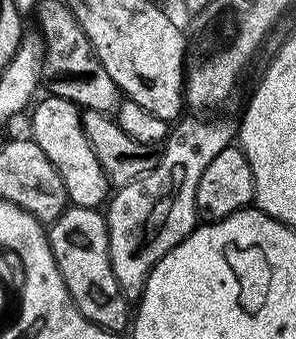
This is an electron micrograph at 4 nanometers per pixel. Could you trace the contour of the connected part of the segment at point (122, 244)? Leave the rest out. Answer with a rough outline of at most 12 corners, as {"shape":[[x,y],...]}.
{"shape":[[188,115],[106,205],[114,279],[139,302],[198,225],[202,171],[238,125]]}

